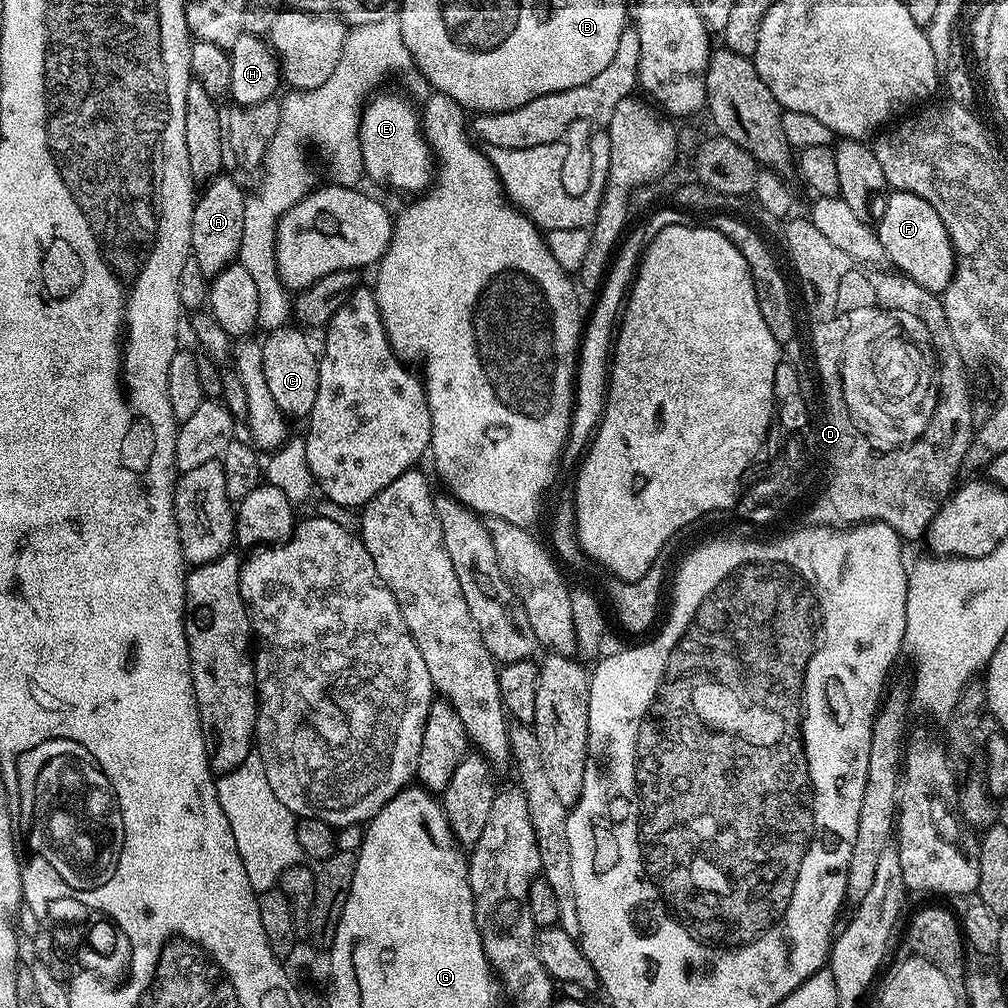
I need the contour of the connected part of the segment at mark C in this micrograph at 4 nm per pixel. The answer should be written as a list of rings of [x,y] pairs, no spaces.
[[[285,326],[267,333],[262,340],[262,370],[266,374],[266,387],[288,418],[307,418],[312,412],[314,398],[318,398],[318,352],[312,349],[311,342],[303,334],[299,327]]]

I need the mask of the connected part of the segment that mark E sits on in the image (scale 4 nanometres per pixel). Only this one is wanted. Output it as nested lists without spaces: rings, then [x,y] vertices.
[[[380,90],[365,103],[360,113],[360,149],[364,176],[396,192],[420,194],[434,179],[434,157],[424,136],[422,116],[407,95]]]

